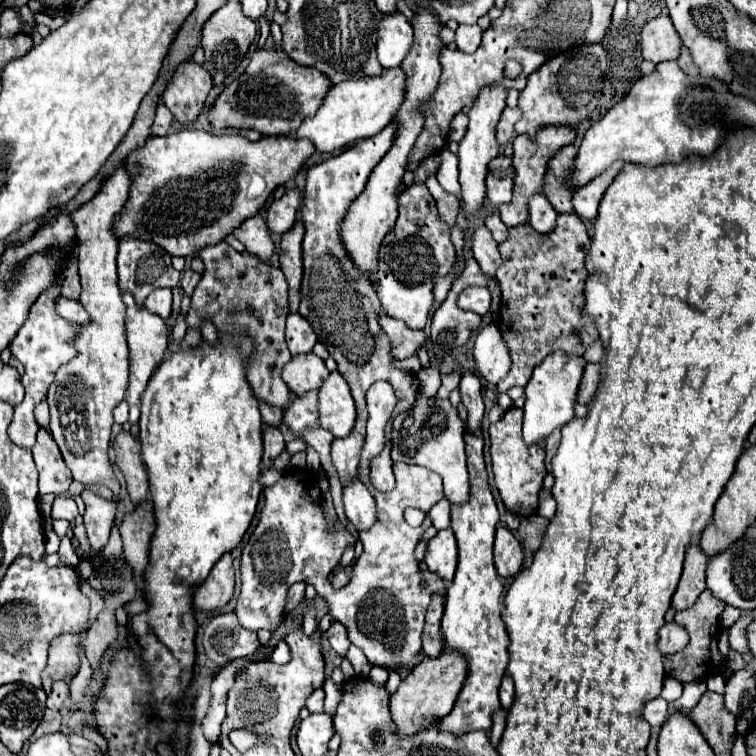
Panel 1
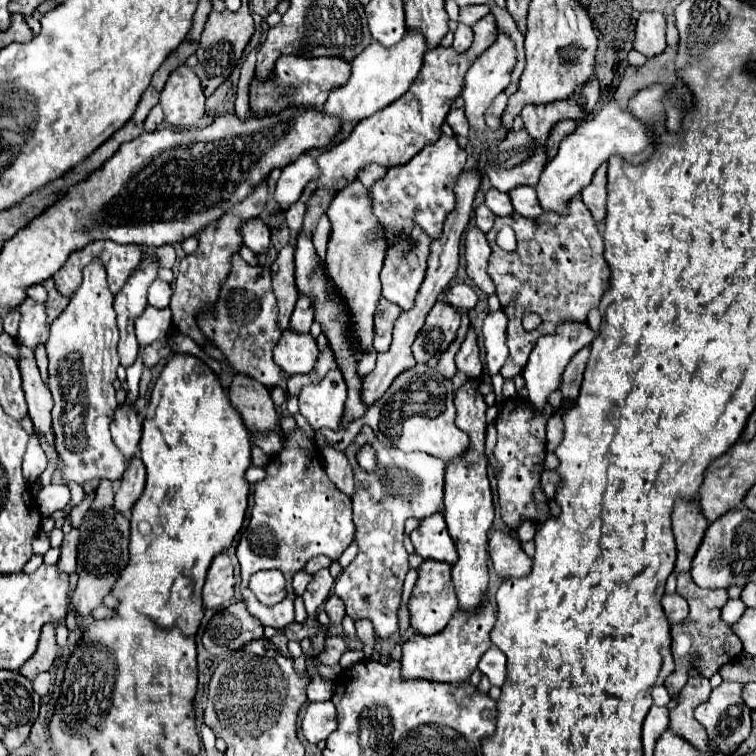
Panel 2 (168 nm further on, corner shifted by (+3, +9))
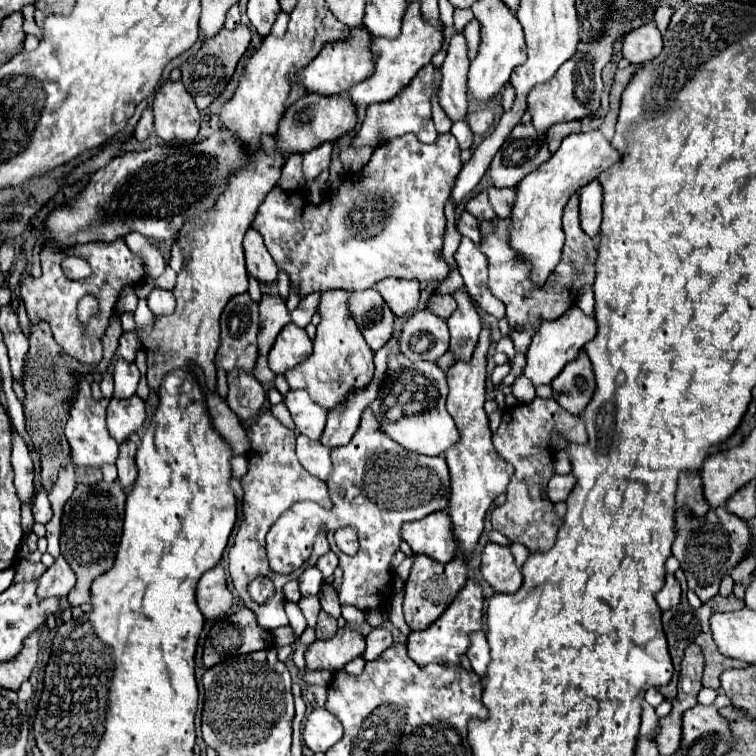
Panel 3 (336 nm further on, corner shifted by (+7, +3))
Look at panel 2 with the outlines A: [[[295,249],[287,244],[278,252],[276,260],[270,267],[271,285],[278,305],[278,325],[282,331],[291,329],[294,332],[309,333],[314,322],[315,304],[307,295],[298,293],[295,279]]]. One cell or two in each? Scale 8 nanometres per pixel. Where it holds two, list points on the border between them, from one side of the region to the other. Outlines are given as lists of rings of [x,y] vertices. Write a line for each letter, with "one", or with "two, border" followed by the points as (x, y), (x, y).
A: two, border (298, 293), (290, 315), (288, 328)

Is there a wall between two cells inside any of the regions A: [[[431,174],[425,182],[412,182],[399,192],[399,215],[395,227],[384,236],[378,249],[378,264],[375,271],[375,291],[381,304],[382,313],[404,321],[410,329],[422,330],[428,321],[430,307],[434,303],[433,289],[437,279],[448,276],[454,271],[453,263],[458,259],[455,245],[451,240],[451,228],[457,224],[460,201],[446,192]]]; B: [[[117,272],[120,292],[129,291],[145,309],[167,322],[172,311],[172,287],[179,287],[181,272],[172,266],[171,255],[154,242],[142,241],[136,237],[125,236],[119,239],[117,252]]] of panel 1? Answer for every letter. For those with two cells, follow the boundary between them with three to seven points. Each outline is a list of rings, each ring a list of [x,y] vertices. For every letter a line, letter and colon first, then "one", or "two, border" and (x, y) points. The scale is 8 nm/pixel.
A: two, border (425, 182), (425, 186), (435, 200), (439, 217), (451, 227)
B: two, border (170, 288), (154, 288), (145, 297), (143, 303)

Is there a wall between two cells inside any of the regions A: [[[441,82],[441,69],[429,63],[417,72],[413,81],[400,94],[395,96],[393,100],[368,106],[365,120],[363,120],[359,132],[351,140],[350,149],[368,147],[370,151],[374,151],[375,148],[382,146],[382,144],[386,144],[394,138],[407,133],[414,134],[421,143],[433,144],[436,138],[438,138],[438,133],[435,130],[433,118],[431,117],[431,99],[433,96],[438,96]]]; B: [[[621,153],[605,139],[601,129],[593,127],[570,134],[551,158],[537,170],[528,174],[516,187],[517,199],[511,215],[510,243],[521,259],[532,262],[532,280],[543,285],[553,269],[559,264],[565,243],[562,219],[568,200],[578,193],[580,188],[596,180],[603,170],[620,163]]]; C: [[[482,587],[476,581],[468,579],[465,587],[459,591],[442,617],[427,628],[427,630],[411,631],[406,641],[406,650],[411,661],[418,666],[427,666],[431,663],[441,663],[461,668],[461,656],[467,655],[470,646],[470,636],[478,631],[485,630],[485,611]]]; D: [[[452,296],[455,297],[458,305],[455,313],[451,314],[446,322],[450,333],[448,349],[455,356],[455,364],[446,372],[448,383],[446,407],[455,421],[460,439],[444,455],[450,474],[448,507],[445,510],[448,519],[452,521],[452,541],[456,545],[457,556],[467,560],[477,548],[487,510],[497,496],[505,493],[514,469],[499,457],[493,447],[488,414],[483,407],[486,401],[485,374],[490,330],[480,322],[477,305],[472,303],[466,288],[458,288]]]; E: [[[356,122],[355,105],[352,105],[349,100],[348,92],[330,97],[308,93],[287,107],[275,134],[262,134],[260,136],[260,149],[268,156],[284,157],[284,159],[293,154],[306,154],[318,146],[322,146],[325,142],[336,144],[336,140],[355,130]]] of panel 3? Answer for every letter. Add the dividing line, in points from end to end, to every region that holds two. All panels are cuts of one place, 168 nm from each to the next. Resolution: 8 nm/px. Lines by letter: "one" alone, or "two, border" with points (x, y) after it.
A: one
B: one
C: one
D: two, border (483, 326), (477, 336), (477, 343), (470, 359), (468, 361), (455, 361)
E: one

